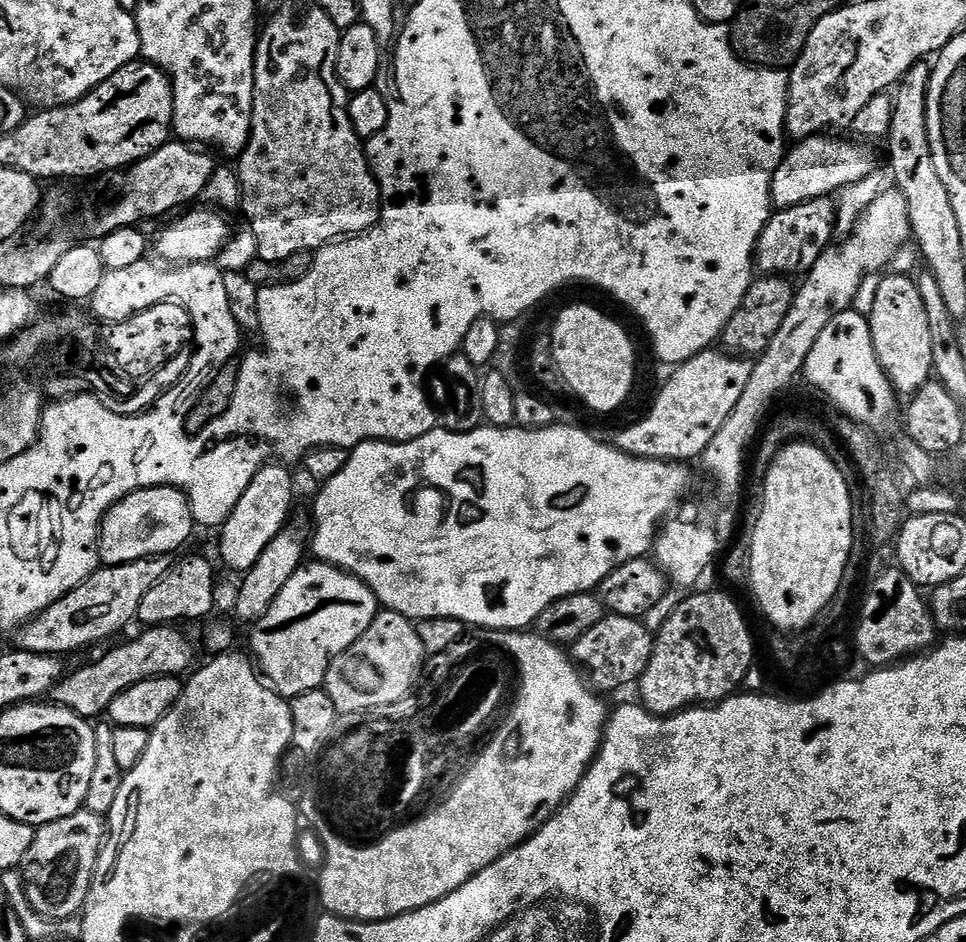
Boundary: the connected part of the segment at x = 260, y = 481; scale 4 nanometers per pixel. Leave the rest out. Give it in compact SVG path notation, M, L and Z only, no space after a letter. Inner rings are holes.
M280 462L265 464L258 474L254 474L254 482L246 486L246 494L238 498L238 506L230 514L230 518L219 529L220 556L224 564L232 572L243 574L249 572L258 562L262 550L278 538L285 524L289 523L292 512L292 472Z

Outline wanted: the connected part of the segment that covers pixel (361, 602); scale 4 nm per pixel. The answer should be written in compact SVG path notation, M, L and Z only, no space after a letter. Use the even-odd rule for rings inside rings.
M305 562L298 570L294 570L294 578L290 578L290 582L282 586L282 594L274 598L270 610L266 610L266 614L262 614L262 618L251 625L251 655L259 671L266 677L267 683L281 696L291 698L298 694L306 694L306 690L314 690L323 685L328 667L332 665L334 658L338 658L338 654L354 646L354 642L358 642L358 638L366 634L370 622L374 622L377 611L376 595L357 576L351 576L332 564Z

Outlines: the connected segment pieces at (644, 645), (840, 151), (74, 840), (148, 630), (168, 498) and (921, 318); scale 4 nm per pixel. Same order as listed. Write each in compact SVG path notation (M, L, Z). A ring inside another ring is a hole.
M605 614L598 626L586 630L586 634L582 634L582 638L578 638L576 643L571 645L570 655L573 661L581 673L586 674L587 683L597 693L616 692L627 684L635 685L646 666L650 666L654 632L644 623L640 618Z
M836 134L811 136L795 141L785 151L782 162L778 170L774 170L774 178L770 182L773 209L798 206L811 200L823 200L854 182L862 182L877 171L876 156L864 145L867 143L857 142L855 139L839 140L838 137Z
M87 810L36 828L36 837L22 865L22 875L24 893L39 916L48 920L70 918L83 909L105 839L105 817Z
M176 626L145 627L141 636L110 649L101 660L96 660L77 672L69 671L52 687L51 703L85 718L103 717L110 702L114 702L118 694L130 690L130 686L159 676L183 677L193 667L192 640L180 630Z
M140 488L124 496L100 521L101 565L129 564L151 556L167 556L192 536L194 521L188 497L178 488Z
M888 274L884 281L881 279L877 283L868 324L872 327L878 362L901 397L910 398L923 384L933 379L934 350L930 343L930 321L926 319L922 294L918 294L918 286L911 275Z

